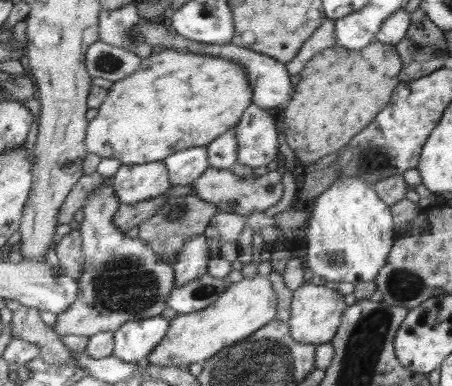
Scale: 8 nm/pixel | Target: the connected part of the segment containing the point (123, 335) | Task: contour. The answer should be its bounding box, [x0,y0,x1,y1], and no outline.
[114,316,173,363]

